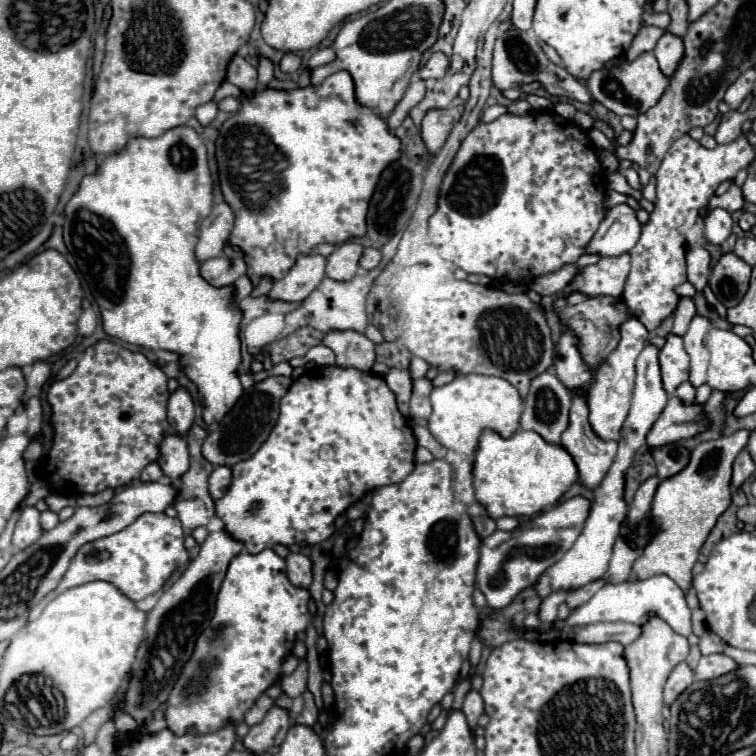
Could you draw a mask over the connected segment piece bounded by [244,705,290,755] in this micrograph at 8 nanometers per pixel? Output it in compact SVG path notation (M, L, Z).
M272 707L266 717L262 719L262 723L250 727L248 735L244 737L244 745L248 751L260 755L262 751L266 751L272 745L280 745L286 737L290 729L290 717L288 711L282 707Z

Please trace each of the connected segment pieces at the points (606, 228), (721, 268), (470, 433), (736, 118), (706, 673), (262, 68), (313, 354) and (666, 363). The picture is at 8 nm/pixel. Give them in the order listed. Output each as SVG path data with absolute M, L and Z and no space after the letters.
M616 205L606 211L606 217L586 245L584 253L596 253L600 257L618 257L628 253L636 245L640 229L642 225L636 219L636 211L628 205Z
M724 253L712 267L708 285L724 307L736 307L748 291L752 267L734 253Z
M488 375L454 377L454 381L436 387L430 395L430 401L432 401L432 415L428 417L428 429L438 439L440 445L456 453L472 455L472 447L476 447L476 439L484 429L494 429L500 435L508 437L520 427L520 415L522 415L520 393L514 385L510 385L502 377L488 377Z
M728 111L722 115L718 131L714 135L714 139L718 143L732 143L742 135L742 123L746 121L746 115L740 111Z
M724 653L702 655L696 667L696 679L716 679L716 675L724 675L732 671L732 667L738 667L736 661Z
M260 59L260 63L258 63L258 81L260 81L260 85L262 87L268 85L272 81L272 77L274 77L272 61L270 59Z
M316 345L312 347L304 357L304 361L314 361L316 365L332 365L334 363L334 353L326 345Z
M666 337L666 345L660 349L660 367L666 393L674 395L676 387L688 381L688 353L684 351L682 337Z

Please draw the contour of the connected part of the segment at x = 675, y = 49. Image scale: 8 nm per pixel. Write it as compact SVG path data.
M666 31L654 47L654 57L658 59L660 71L670 77L676 71L680 59L684 57L684 43L680 43L680 37Z

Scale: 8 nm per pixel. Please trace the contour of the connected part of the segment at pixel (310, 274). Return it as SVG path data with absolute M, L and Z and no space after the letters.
M298 255L294 267L274 283L272 291L268 293L270 299L282 299L282 301L304 301L324 279L326 269L326 257L322 255Z

